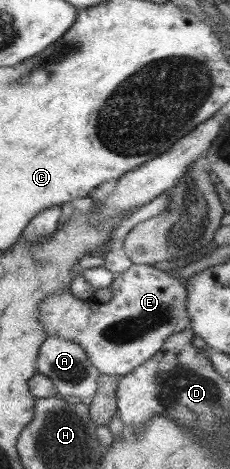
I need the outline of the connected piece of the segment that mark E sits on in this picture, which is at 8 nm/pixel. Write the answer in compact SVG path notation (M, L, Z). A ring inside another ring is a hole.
M131 264L127 270L112 277L112 296L107 302L94 303L75 298L69 288L44 296L38 304L40 323L46 333L61 339L71 339L80 344L91 364L104 375L122 377L151 358L162 346L167 336L190 328L186 309L186 288L176 278L147 264Z

